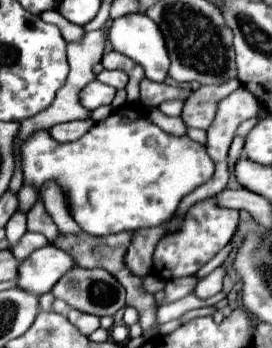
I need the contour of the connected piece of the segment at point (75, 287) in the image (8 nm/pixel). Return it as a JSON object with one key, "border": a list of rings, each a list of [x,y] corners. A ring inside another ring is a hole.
{"border":[[[74,266],[52,288],[54,298],[62,298],[72,308],[96,316],[114,316],[126,306],[126,290],[102,268],[86,270]]]}

